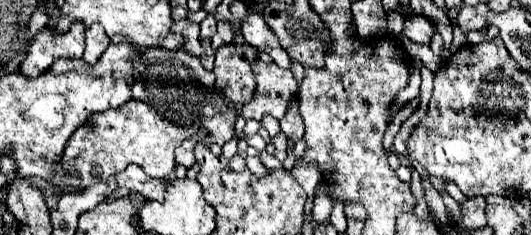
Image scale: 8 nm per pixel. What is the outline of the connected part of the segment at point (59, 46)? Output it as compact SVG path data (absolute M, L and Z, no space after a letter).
M74 23L68 33L54 35L50 29L42 29L30 45L30 51L20 67L26 77L42 75L56 59L78 59L84 53L84 25Z

